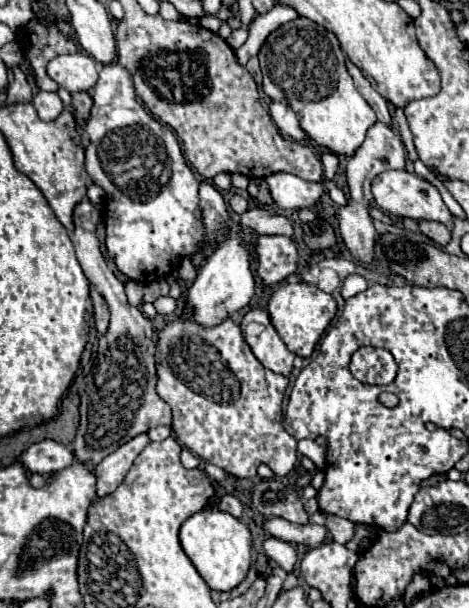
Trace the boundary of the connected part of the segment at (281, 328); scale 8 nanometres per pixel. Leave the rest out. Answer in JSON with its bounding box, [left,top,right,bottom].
[266,282,336,358]

